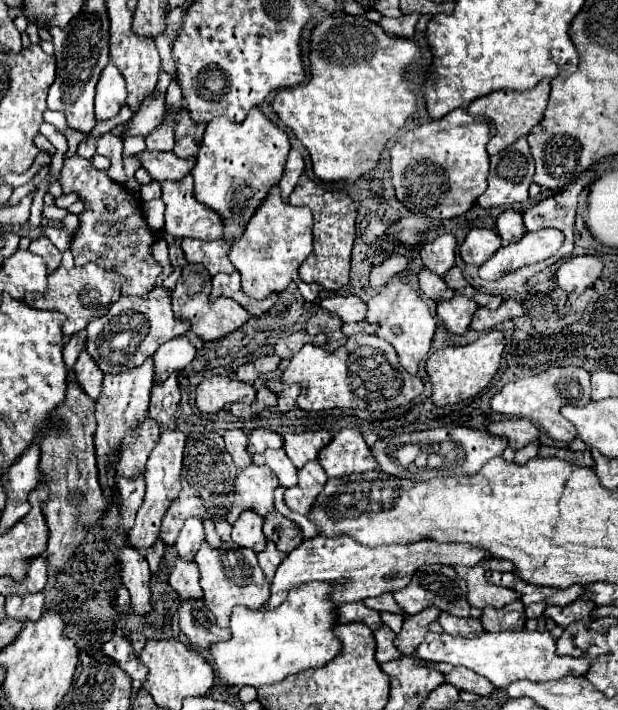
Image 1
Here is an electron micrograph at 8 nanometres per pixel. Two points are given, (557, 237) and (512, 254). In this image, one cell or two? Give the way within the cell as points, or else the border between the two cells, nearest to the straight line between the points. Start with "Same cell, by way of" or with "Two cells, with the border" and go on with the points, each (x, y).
Same cell, by way of (534, 245)

